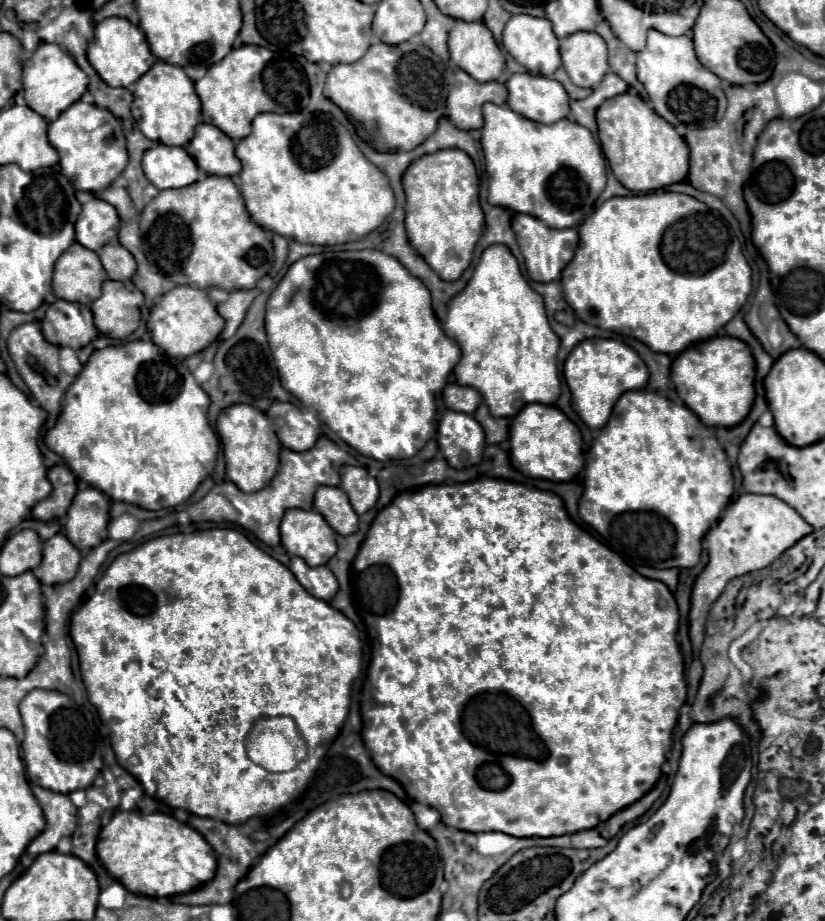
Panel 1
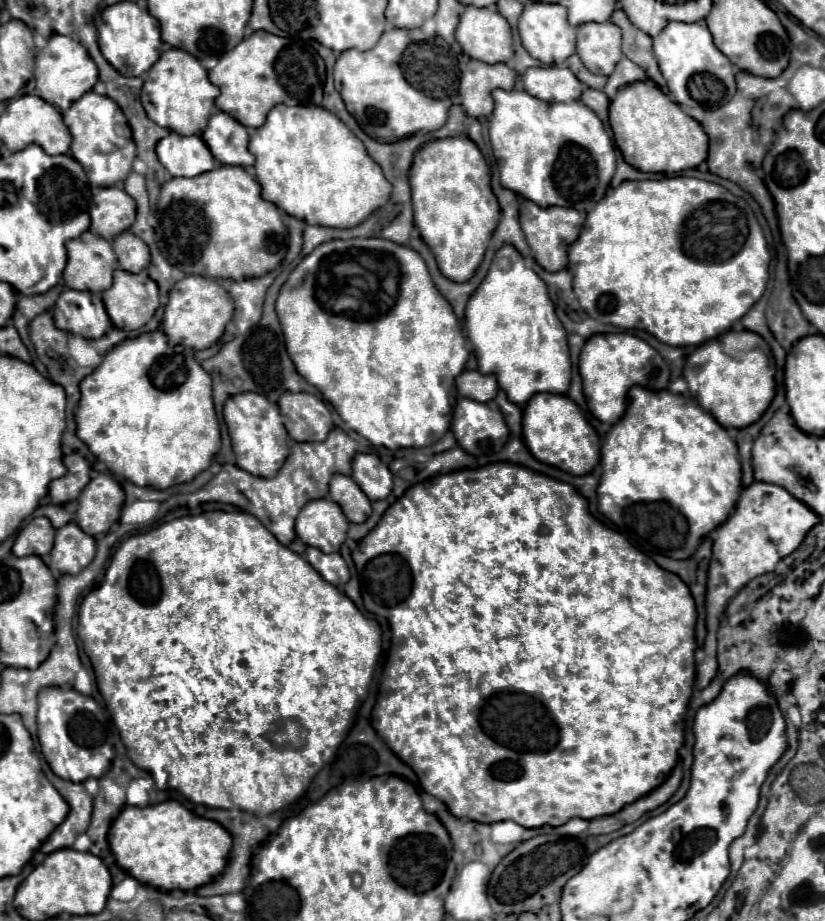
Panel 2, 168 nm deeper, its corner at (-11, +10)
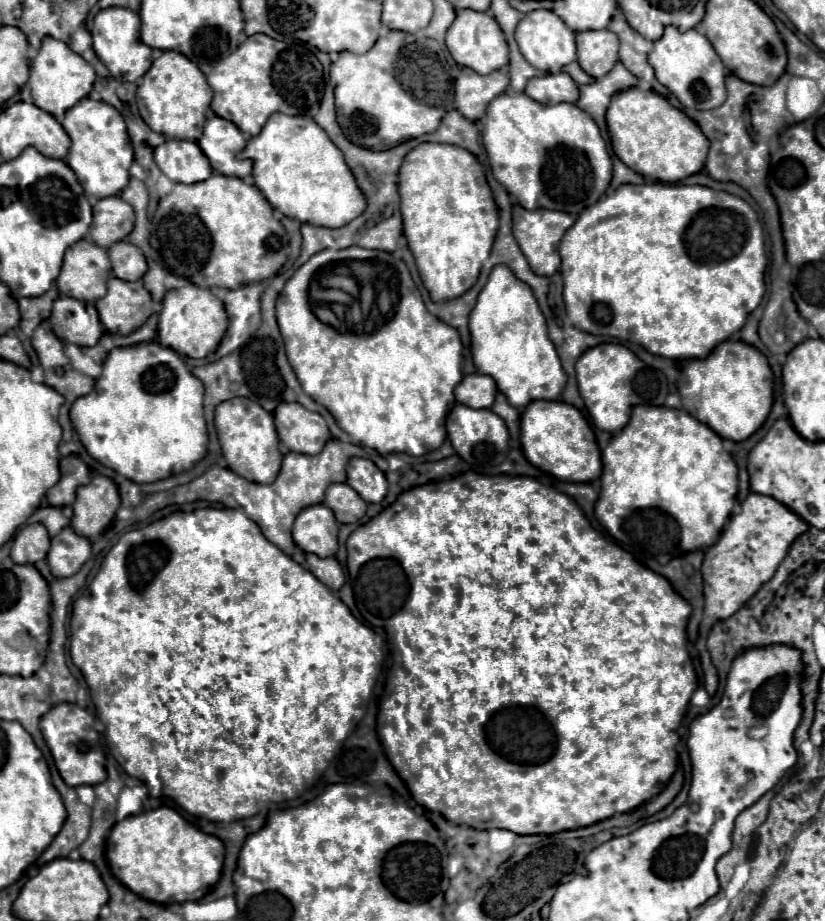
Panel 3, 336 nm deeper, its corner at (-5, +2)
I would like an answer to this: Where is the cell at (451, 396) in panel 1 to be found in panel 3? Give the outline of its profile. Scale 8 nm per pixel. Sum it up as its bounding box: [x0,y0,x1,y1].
[454,374,496,408]

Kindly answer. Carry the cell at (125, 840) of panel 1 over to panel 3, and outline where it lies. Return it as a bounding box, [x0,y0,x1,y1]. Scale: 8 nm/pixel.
[106,806,224,904]

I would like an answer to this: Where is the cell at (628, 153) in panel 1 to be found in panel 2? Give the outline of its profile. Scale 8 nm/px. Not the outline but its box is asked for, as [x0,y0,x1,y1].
[610,80,708,172]

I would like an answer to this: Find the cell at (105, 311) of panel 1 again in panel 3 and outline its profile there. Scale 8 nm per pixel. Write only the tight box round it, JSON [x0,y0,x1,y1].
[87,278,152,336]

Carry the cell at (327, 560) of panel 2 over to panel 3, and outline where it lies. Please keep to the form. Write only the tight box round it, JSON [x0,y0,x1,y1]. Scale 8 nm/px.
[304,554,344,590]

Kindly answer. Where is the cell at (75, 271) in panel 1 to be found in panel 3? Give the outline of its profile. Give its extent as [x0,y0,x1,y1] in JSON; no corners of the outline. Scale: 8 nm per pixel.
[56,240,108,302]

